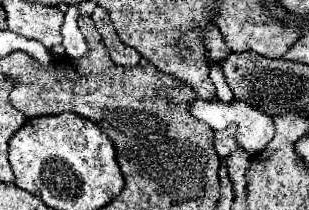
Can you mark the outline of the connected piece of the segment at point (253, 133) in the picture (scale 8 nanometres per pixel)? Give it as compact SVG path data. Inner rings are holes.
M191 100L189 114L195 120L201 120L211 130L225 130L231 122L239 124L241 130L241 146L249 146L255 142L255 152L261 152L269 140L273 138L273 120L259 112L257 108L233 100L233 102L207 102L207 100Z

